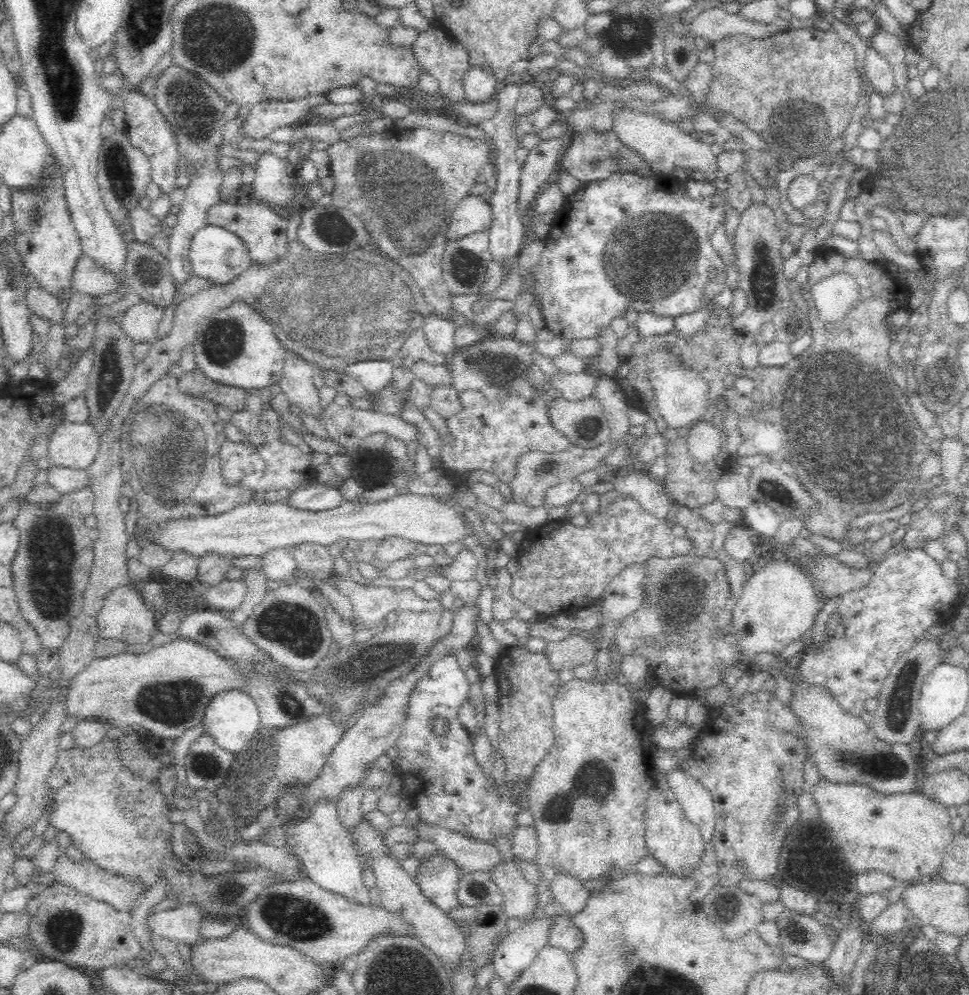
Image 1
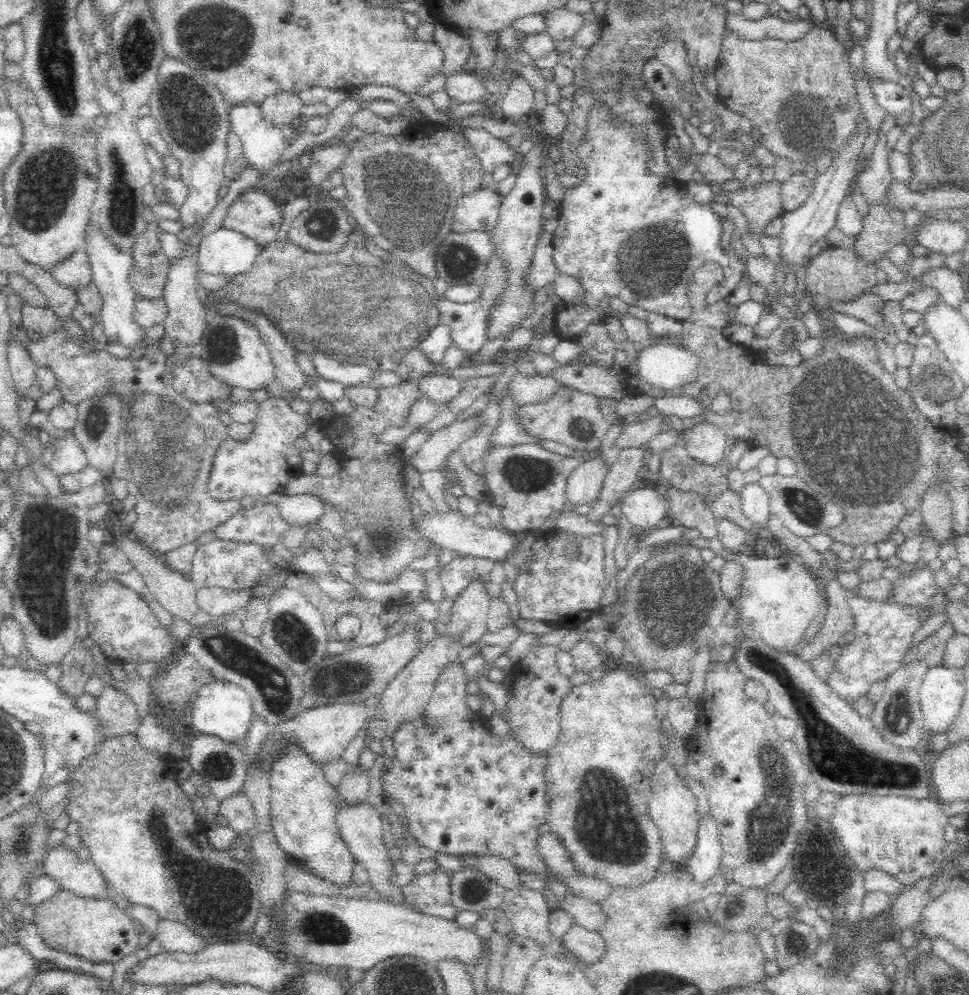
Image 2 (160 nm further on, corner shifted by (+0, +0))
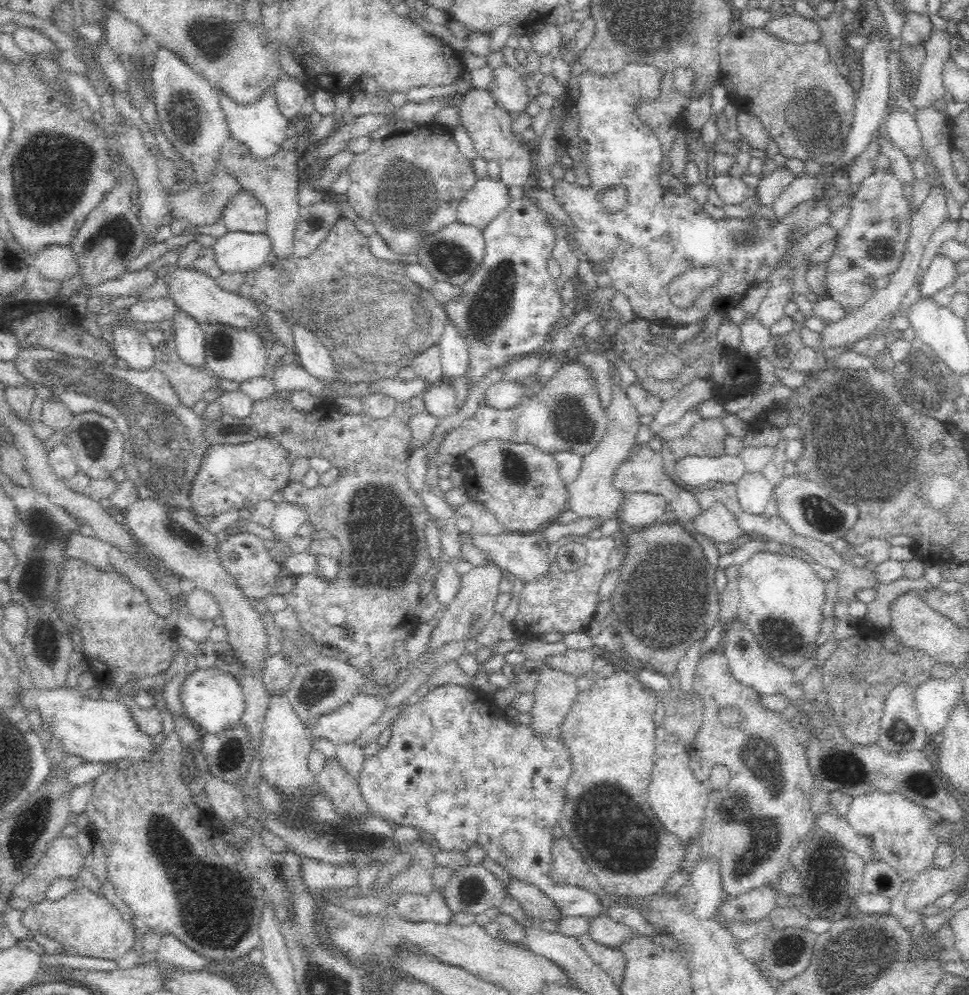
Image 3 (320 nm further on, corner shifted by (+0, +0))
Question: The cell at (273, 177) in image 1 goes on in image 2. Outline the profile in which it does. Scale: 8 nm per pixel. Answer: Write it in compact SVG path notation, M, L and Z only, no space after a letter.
M251 103L232 107L229 121L240 139L247 166L262 174L262 184L267 182L268 174L278 166L286 147L281 127L266 122L259 106Z

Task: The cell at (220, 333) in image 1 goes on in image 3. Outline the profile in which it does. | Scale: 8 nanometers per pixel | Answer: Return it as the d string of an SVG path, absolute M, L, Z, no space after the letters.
M204 324L202 329L205 334L204 366L217 377L239 385L265 374L268 352L260 335L251 330L240 330L226 324Z

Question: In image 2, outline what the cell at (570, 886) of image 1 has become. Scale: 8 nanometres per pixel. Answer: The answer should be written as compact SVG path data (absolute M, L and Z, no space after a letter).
M576 893L564 895L558 908L568 913L576 924L596 932L605 915L598 903L581 898Z

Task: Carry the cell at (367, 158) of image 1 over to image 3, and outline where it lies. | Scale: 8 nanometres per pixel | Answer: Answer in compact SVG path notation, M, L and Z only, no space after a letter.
M430 122L410 133L393 133L384 139L373 139L370 146L356 154L347 166L350 185L345 199L365 221L373 223L388 248L396 254L416 254L422 238L434 235L457 222L458 203L479 180L472 161L464 158L451 131L440 123Z

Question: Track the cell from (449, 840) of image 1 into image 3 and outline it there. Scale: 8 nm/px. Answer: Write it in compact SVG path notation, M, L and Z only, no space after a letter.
M510 875L506 882L508 894L526 909L528 916L540 921L558 922L562 918L553 900L529 882L518 880Z

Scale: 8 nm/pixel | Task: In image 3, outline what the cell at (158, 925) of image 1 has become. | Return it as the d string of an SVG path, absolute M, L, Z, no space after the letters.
M172 933L161 936L155 958L188 971L202 971L210 963L204 955L193 951Z

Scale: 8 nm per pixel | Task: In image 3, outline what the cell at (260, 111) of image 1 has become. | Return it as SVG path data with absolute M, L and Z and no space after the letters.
M286 72L278 76L278 82L274 86L278 110L287 120L295 121L300 117L300 110L306 96L308 83L300 82L290 77Z

